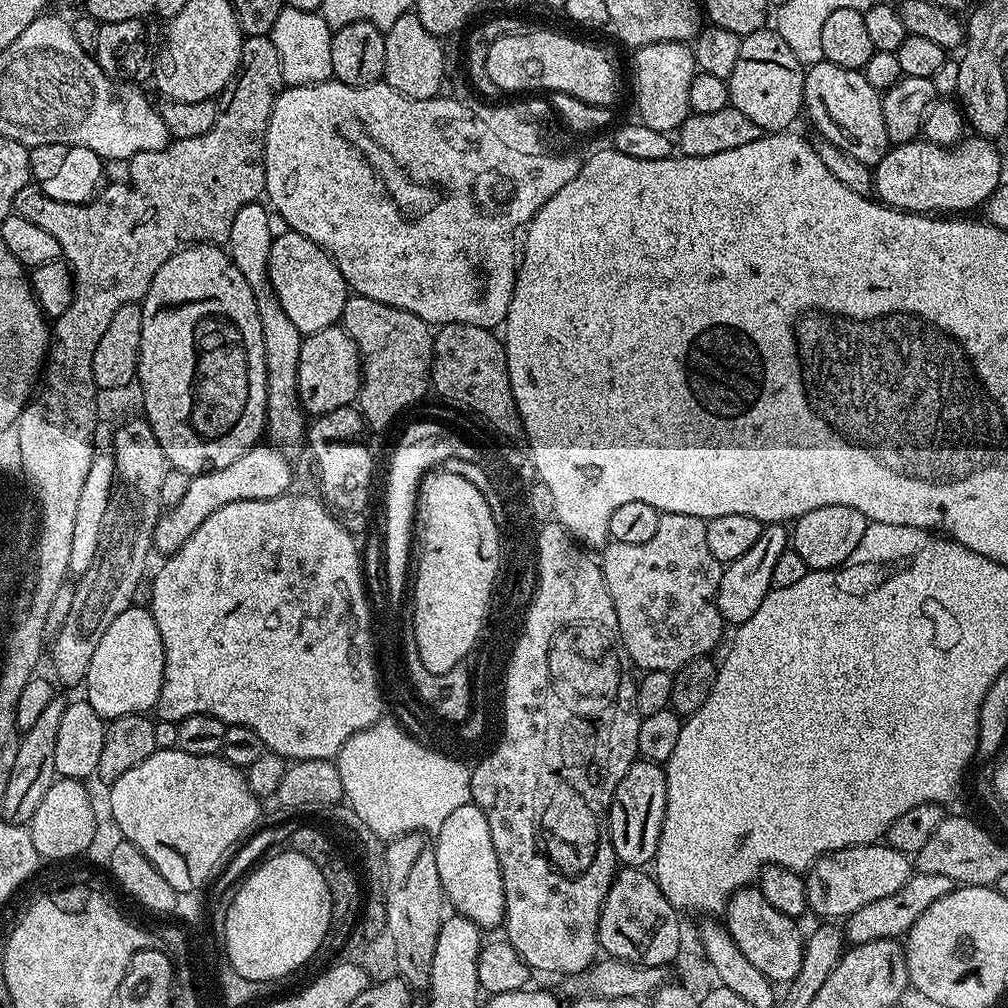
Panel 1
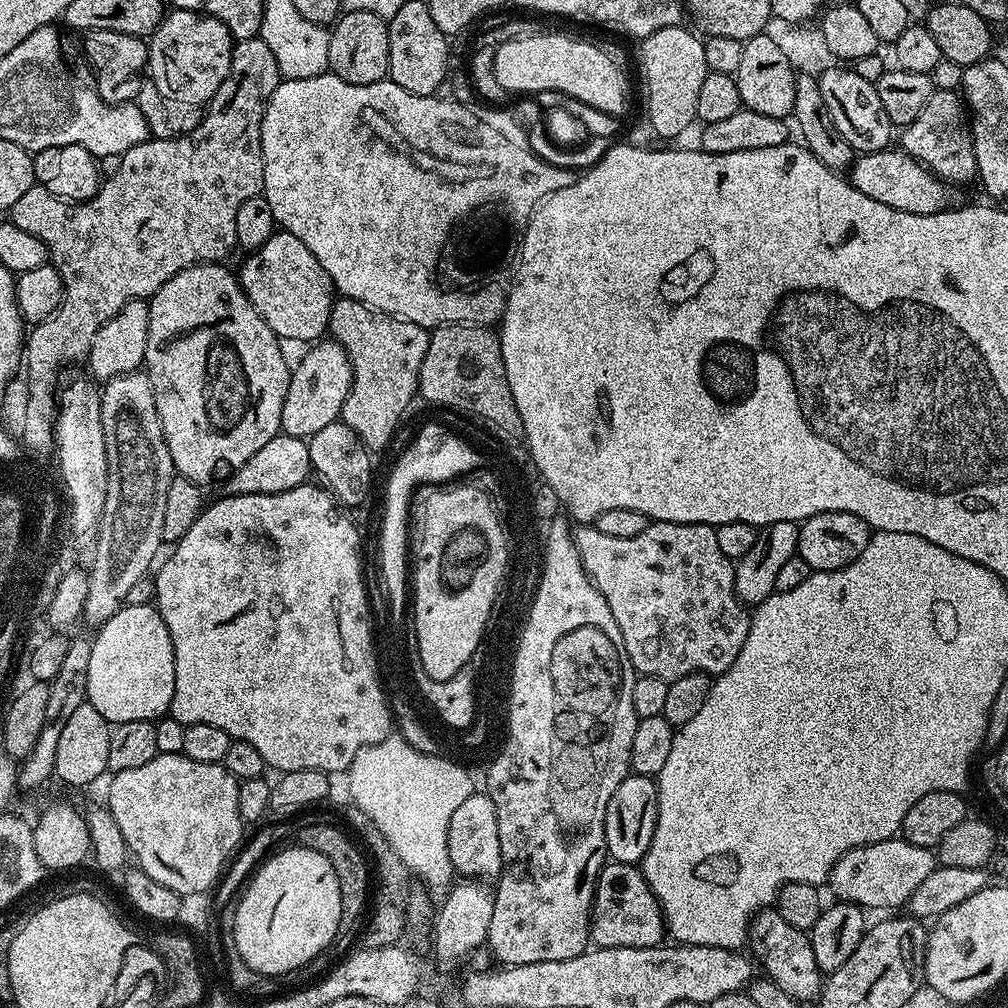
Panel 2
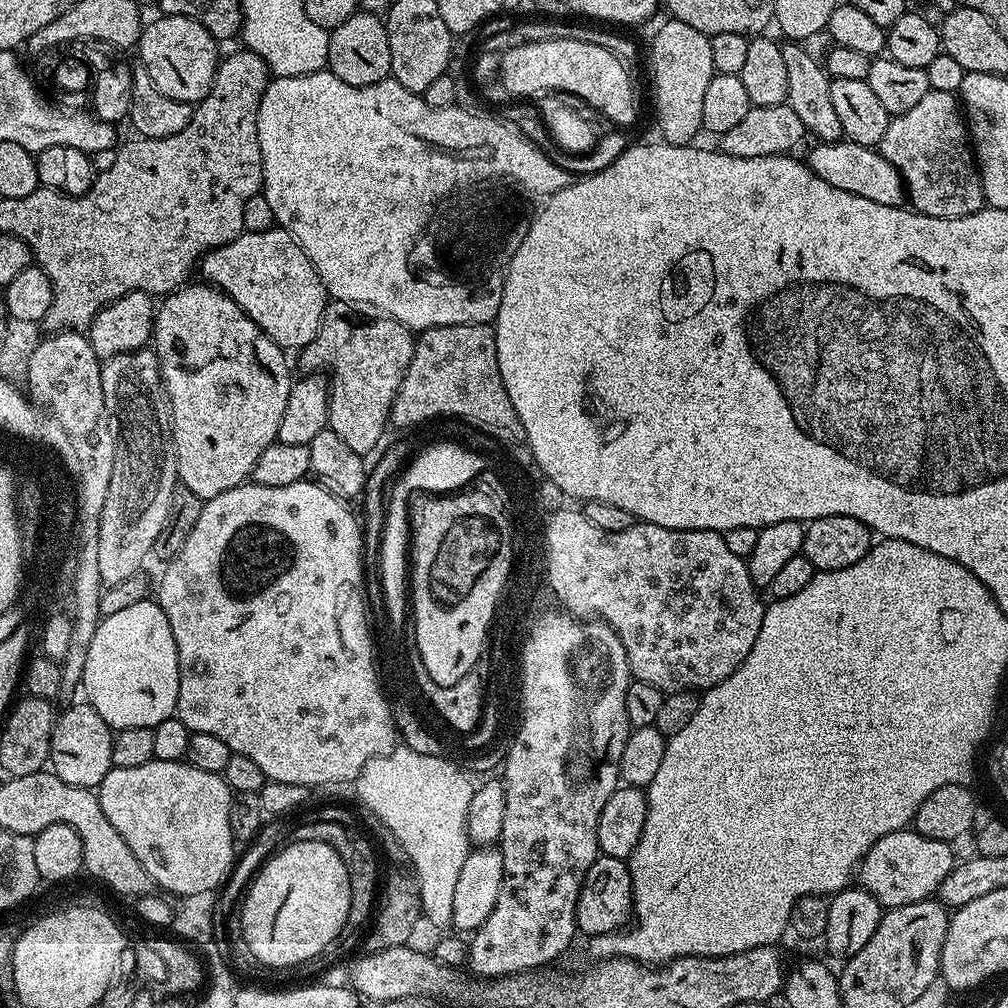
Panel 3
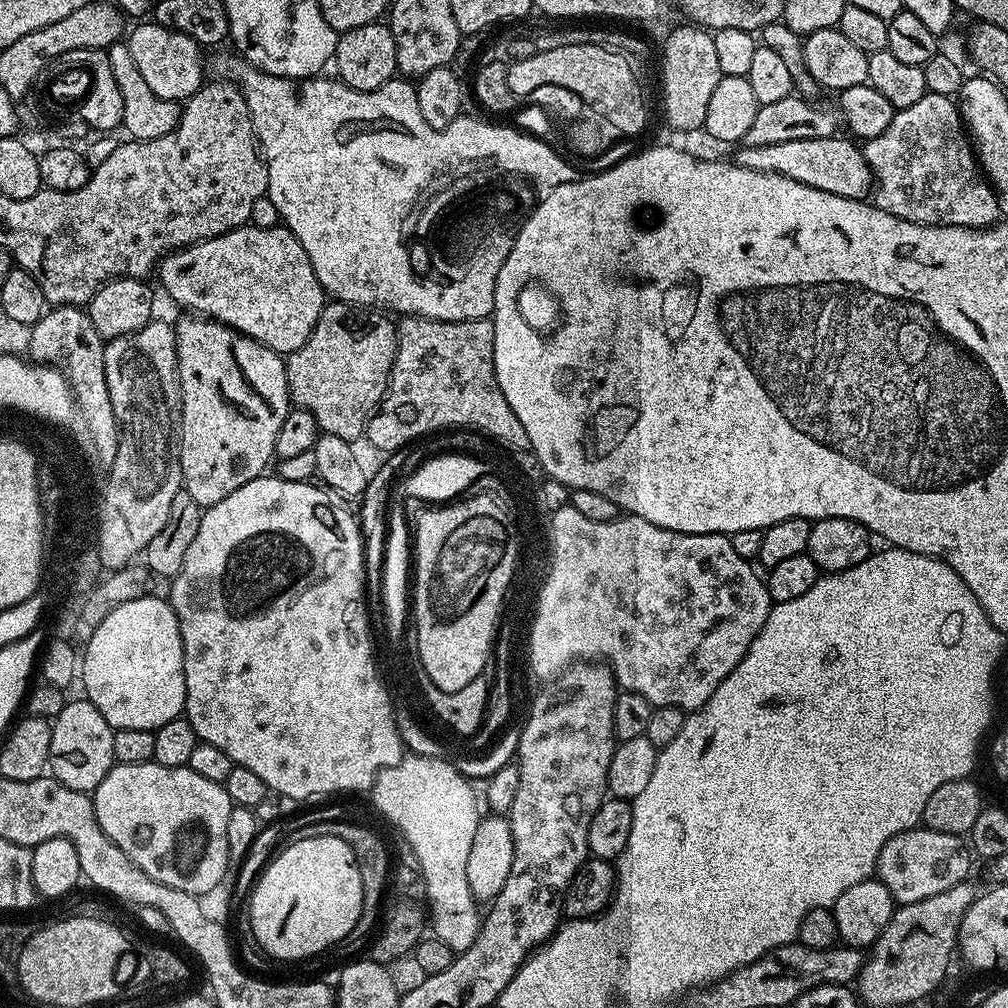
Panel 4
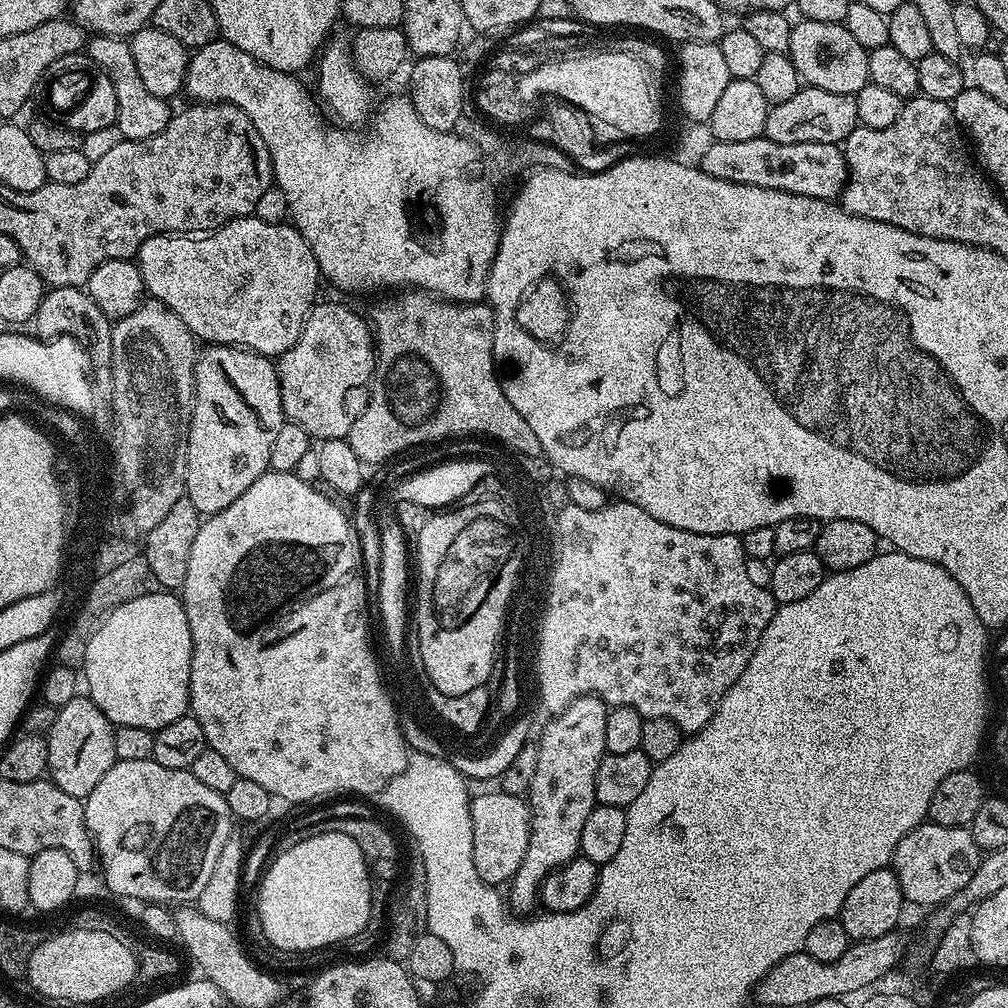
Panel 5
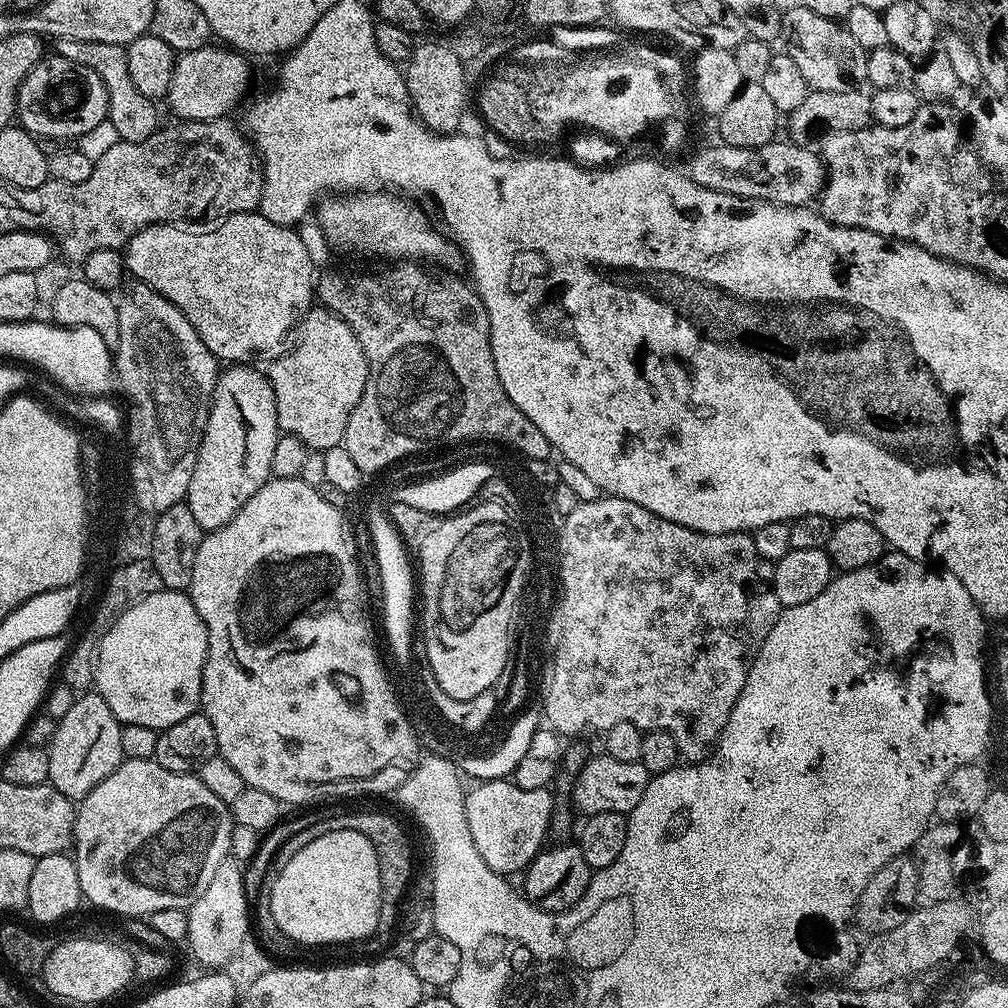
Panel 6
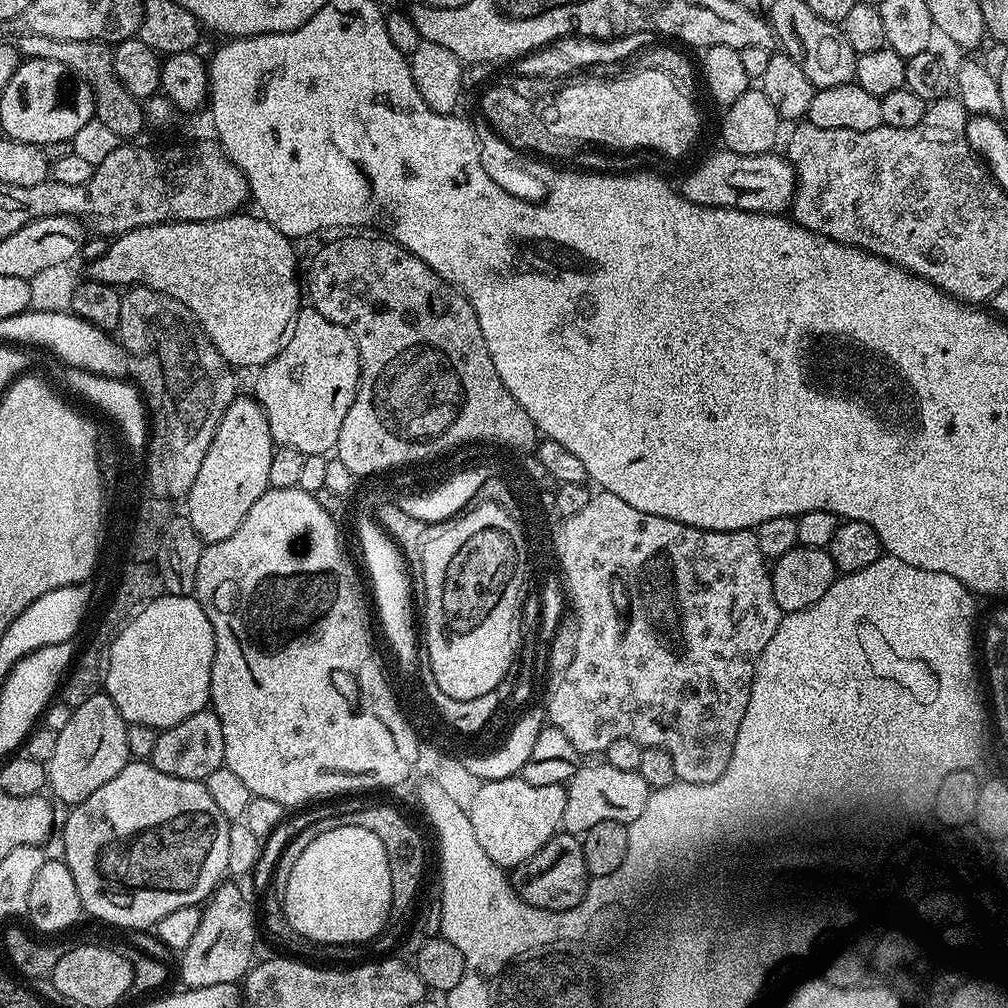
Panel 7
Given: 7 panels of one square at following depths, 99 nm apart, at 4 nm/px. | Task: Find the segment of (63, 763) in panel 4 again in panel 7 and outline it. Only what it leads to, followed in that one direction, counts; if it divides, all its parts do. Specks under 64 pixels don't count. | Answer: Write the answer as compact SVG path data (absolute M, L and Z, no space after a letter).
M106 694L86 698L72 709L70 722L57 732L54 754L46 765L46 784L57 801L75 806L82 803L98 786L106 786L110 778L117 776L130 763L126 746L128 724L122 718L118 706Z

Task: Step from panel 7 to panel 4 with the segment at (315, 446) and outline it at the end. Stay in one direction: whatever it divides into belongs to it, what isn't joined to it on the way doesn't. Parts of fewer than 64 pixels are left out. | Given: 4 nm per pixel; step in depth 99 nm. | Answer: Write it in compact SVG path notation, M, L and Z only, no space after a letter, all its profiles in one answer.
M339 302L325 303L307 342L298 350L287 353L284 369L288 375L291 403L314 414L321 433L329 432L353 442L365 435L368 417L379 408L384 391L388 389L388 379L392 376L392 363L396 357L396 324L387 318L380 310L361 310Z

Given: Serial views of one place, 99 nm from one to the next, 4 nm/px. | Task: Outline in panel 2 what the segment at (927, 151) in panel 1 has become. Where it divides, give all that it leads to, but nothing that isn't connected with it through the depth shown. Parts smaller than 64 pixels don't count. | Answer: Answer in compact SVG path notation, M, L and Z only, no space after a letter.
M903 150L892 151L860 154L853 159L850 184L859 195L874 198L874 202L882 202L882 206L902 210L906 214L938 214L953 207L953 185L945 184L929 168L922 167Z

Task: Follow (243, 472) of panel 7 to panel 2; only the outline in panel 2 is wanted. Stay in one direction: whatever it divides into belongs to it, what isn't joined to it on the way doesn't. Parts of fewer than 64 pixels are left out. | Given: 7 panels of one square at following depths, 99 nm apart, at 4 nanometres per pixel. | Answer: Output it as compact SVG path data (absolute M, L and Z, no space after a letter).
M220 262L210 264L191 264L186 270L174 274L154 293L148 300L148 309L150 310L150 330L146 338L146 354L144 355L144 368L146 375L150 378L154 398L156 399L156 409L158 418L162 422L162 434L166 438L166 446L170 446L170 458L174 462L177 473L184 476L190 482L207 486L211 480L227 481L245 464L270 442L270 438L281 435L280 419L282 418L282 402L286 402L286 390L288 389L288 377L290 375L290 360L284 357L282 341L280 337L275 336L270 330L268 323L254 310L250 298L242 290L237 273L232 272Z

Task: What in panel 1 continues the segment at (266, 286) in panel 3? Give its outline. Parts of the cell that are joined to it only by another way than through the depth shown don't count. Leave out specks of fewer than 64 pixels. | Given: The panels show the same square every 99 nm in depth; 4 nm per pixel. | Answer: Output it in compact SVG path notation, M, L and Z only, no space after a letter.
M284 230L281 236L279 233L270 246L268 277L286 318L290 318L302 334L331 328L343 317L350 295L348 283L328 253L310 242L310 238L291 230Z

